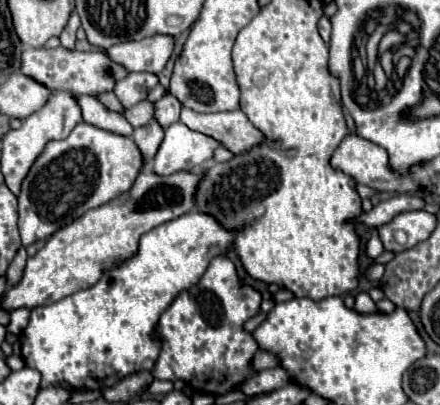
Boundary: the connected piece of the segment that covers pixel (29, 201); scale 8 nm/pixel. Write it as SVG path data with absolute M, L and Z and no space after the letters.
M81 121L67 139L49 141L21 187L21 243L27 247L39 239L49 239L59 227L79 219L79 215L85 215L89 209L115 199L115 195L123 195L123 191L135 185L143 163L143 155L131 137L115 135L85 121Z

